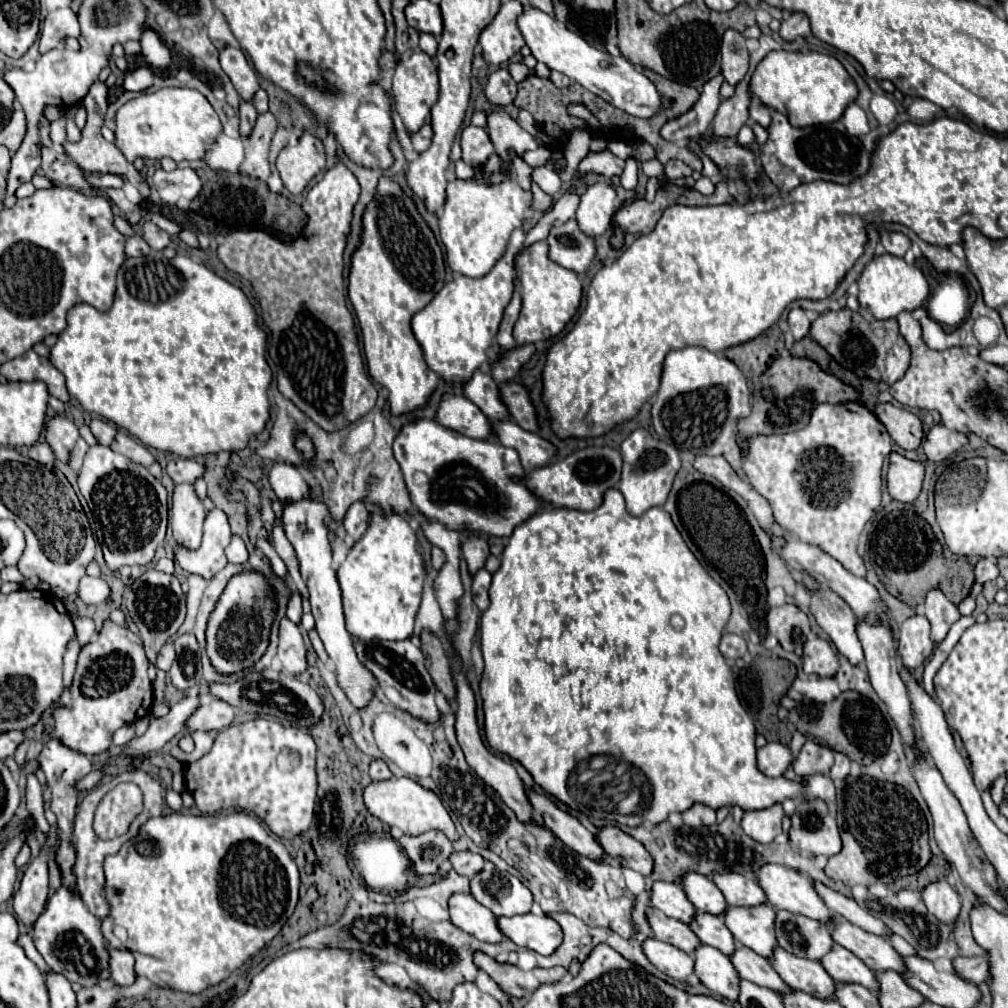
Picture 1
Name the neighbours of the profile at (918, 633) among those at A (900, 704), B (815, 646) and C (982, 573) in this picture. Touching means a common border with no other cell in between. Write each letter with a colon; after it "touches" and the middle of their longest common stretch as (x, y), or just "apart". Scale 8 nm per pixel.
A: touches (896, 650)
B: apart
C: apart

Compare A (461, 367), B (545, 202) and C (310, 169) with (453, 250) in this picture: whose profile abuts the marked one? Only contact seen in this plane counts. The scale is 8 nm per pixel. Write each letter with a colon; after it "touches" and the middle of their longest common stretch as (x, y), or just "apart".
A: touches (495, 262)
B: touches (532, 200)
C: apart

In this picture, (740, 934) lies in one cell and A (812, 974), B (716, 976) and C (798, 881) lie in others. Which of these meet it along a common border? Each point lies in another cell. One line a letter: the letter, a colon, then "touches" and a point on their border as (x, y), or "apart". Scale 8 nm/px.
A: touches (771, 951)
B: apart
C: touches (772, 905)

